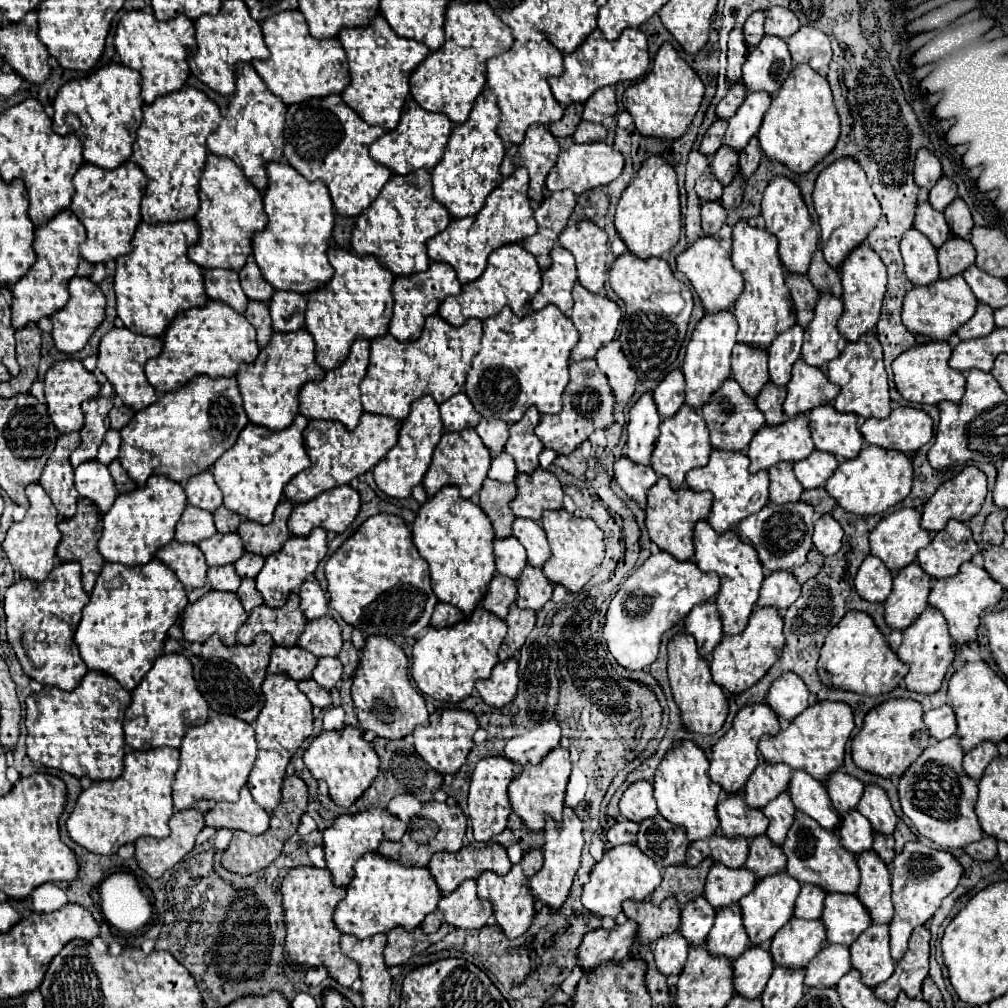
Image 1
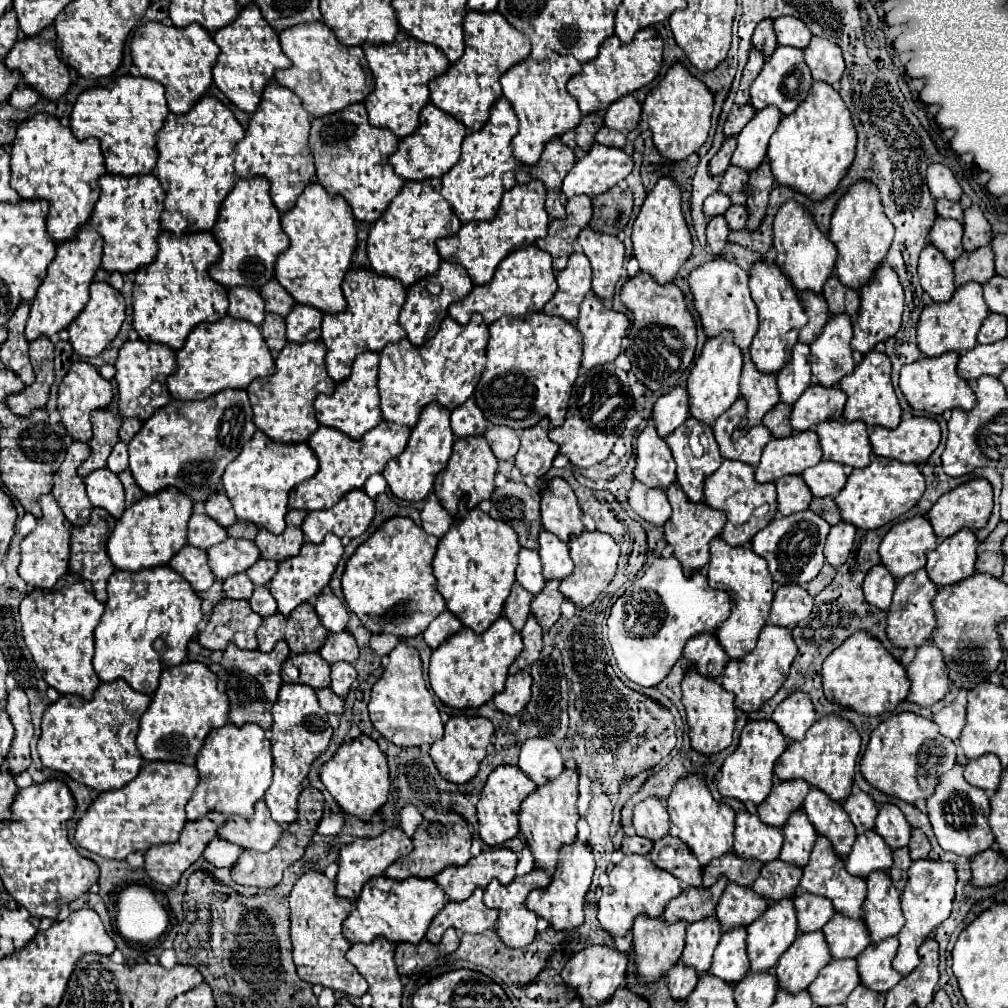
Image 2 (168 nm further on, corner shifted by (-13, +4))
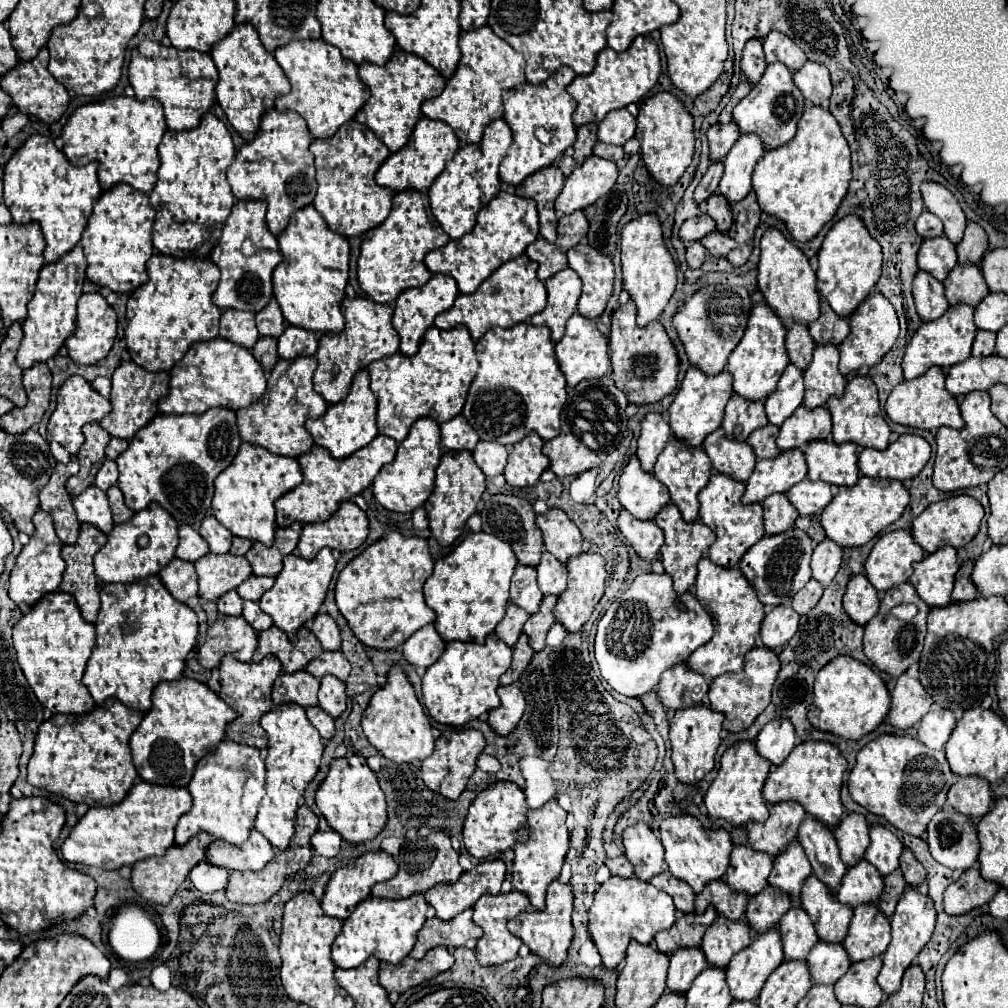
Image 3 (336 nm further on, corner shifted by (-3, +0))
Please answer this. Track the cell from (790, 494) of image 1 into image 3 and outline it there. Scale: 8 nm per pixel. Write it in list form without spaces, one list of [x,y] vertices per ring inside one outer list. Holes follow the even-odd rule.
[[[786,494],[768,496],[762,508],[764,508],[764,530],[768,536],[786,532],[788,528],[794,526],[794,520],[798,518],[798,512],[794,512],[794,506],[788,504]]]

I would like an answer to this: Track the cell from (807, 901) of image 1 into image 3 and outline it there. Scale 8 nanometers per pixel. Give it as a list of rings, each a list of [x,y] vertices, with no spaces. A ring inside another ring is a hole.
[[[790,908],[780,920],[780,936],[784,946],[784,960],[806,960],[812,946],[818,942],[812,920],[802,908]]]

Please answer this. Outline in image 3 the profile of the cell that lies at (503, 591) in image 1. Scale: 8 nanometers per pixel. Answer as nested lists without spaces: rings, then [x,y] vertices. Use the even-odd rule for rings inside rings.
[[[508,604],[506,616],[498,622],[496,628],[496,636],[506,642],[510,648],[514,648],[514,644],[518,642],[520,634],[522,634],[522,626],[524,622],[530,618],[528,612],[522,612],[522,608],[518,608],[516,604]]]

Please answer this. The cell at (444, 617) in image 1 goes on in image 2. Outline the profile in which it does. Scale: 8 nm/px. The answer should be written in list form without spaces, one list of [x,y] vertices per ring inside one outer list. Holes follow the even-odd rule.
[[[444,610],[432,624],[430,628],[426,628],[424,632],[424,640],[426,644],[434,650],[438,648],[438,644],[442,644],[446,638],[450,638],[452,634],[456,634],[464,624],[450,612],[450,610]]]

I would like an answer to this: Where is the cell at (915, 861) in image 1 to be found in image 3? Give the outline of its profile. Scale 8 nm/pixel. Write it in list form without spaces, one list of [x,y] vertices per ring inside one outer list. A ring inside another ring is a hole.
[[[906,886],[898,906],[896,906],[896,912],[894,916],[890,918],[890,926],[892,926],[892,940],[888,944],[888,950],[884,952],[882,956],[882,970],[878,974],[878,984],[880,988],[884,990],[886,996],[894,994],[900,990],[900,980],[902,980],[902,974],[908,966],[912,966],[916,962],[916,956],[920,954],[920,950],[926,946],[926,942],[930,940],[932,936],[932,930],[934,930],[934,922],[936,922],[936,910],[934,910],[934,904],[932,900],[922,894],[918,888],[910,888]]]

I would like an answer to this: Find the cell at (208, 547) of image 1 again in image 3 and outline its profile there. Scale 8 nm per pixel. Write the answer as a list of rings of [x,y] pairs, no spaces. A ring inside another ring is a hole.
[[[208,554],[194,566],[198,574],[198,596],[204,600],[218,600],[222,594],[238,588],[244,580],[252,576],[248,560],[234,554]]]

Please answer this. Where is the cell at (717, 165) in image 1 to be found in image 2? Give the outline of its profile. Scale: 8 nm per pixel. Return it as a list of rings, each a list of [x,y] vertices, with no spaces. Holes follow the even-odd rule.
[[[730,166],[728,172],[724,172],[720,190],[732,198],[732,204],[744,204],[746,202],[746,182],[748,182],[746,170]]]

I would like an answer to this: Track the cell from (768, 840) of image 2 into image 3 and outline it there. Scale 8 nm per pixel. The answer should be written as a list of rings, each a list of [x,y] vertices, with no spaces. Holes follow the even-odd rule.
[[[734,846],[730,858],[730,872],[726,872],[726,884],[732,892],[756,896],[768,886],[768,874],[772,870],[772,858],[764,852],[754,852],[748,846]]]

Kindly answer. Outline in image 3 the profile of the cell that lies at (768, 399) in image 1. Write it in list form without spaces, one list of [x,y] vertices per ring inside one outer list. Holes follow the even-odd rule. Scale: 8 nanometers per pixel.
[[[768,424],[766,428],[758,428],[748,436],[748,444],[752,446],[754,454],[758,460],[762,458],[776,458],[778,456],[778,446],[776,446],[776,436],[778,436],[778,428],[774,428],[772,424]]]

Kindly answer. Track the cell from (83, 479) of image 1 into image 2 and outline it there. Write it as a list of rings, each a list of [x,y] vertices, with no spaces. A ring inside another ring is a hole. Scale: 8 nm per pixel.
[[[100,468],[90,472],[84,478],[88,498],[92,506],[106,508],[114,518],[120,518],[126,504],[124,504],[124,488],[120,484],[120,478],[110,472],[108,468]]]

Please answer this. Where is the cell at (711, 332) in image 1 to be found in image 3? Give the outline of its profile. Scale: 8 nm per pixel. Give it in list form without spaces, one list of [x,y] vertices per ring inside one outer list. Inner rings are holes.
[[[694,366],[686,372],[680,390],[674,396],[674,402],[668,408],[668,424],[672,428],[672,434],[676,440],[686,442],[686,446],[696,448],[702,446],[704,438],[720,428],[726,402],[732,396],[732,380],[726,376],[726,372],[718,376],[706,376],[698,372]]]

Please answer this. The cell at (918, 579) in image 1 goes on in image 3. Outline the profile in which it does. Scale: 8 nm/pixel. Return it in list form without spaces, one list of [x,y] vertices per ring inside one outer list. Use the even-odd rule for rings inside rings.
[[[910,582],[900,584],[898,588],[892,588],[884,594],[882,602],[880,602],[880,610],[878,614],[864,626],[864,638],[862,638],[862,648],[866,658],[882,672],[892,674],[894,678],[902,676],[912,664],[918,662],[920,652],[922,652],[922,644],[924,644],[924,636],[926,636],[926,616],[928,616],[930,608],[926,604],[922,604],[920,596],[914,592],[914,586]],[[902,602],[912,602],[918,606],[918,614],[910,620],[898,620],[896,616],[892,616],[892,608],[902,604]]]

